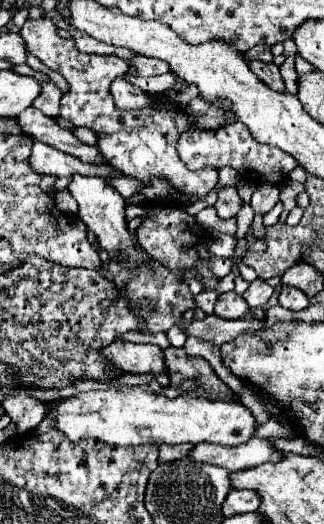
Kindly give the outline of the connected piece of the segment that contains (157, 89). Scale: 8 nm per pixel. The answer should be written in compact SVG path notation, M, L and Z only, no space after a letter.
M171 72L147 78L132 77L126 74L124 78L141 90L154 95L162 93L169 88L173 88L177 81L176 76Z

